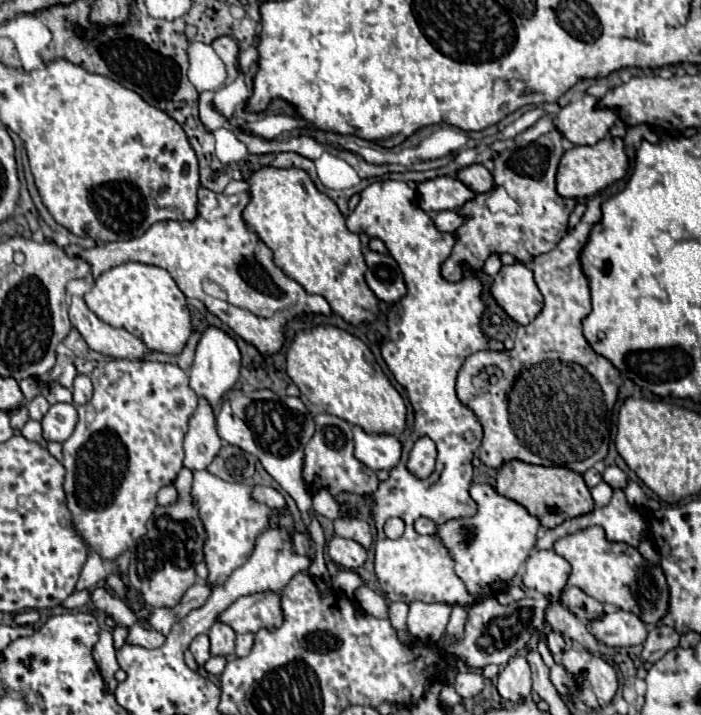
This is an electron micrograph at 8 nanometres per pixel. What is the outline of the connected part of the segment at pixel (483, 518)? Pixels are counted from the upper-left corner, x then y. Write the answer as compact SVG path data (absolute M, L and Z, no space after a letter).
M473 484L471 498L479 506L479 512L473 518L453 520L443 526L429 518L419 518L415 520L415 530L419 534L441 536L443 544L449 548L455 560L455 574L463 580L469 594L481 592L485 596L497 596L501 590L509 586L519 566L531 554L541 524L521 504L501 496L491 484Z

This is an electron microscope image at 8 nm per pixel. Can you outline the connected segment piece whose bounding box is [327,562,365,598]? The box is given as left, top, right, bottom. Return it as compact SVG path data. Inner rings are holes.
M333 562L327 564L329 576L331 576L331 584L333 590L341 590L345 596L353 596L353 592L365 584L365 580L355 572L355 570L347 570L347 568L339 568Z

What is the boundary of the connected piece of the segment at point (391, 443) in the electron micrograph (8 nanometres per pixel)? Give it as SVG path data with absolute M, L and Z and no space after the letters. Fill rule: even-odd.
M355 426L355 456L371 470L391 470L401 458L401 442L393 434L367 434Z

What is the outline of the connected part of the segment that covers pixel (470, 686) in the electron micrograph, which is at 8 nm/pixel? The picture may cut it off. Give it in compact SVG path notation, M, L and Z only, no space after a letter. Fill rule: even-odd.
M459 672L457 680L455 680L455 690L463 696L463 698L475 698L477 694L481 694L481 690L485 688L485 676L481 672Z

